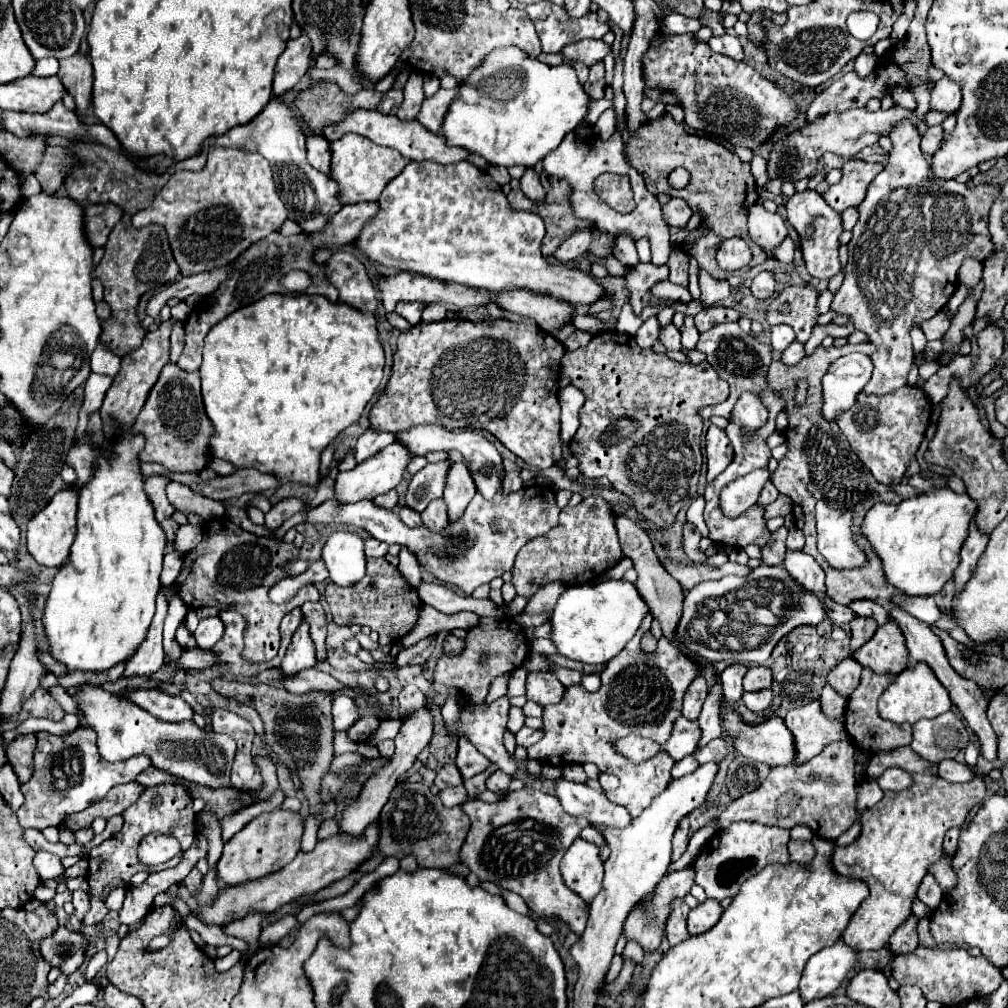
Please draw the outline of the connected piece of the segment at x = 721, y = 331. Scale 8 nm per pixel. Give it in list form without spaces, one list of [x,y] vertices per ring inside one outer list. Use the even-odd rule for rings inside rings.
[[[727,322],[727,324],[721,324],[721,326],[715,326],[713,330],[709,332],[703,332],[699,336],[699,342],[697,342],[697,350],[703,352],[707,356],[707,362],[717,370],[717,374],[727,380],[727,384],[731,386],[731,394],[725,402],[717,404],[717,406],[707,406],[701,410],[701,416],[703,418],[711,418],[711,416],[723,416],[727,420],[731,420],[731,412],[733,412],[733,406],[735,402],[739,400],[741,394],[745,392],[753,392],[757,394],[765,408],[769,410],[769,418],[765,422],[765,426],[761,426],[759,430],[753,430],[753,436],[757,438],[767,438],[775,432],[775,416],[783,410],[783,400],[777,398],[769,388],[767,388],[767,382],[765,382],[765,374],[767,374],[767,368],[771,364],[771,348],[761,344],[757,338],[753,336],[743,336],[741,334],[741,328],[737,322]]]

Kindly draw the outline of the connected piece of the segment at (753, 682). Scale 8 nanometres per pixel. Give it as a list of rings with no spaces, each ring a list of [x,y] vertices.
[[[751,666],[743,678],[743,688],[745,690],[763,690],[763,688],[771,688],[771,668],[765,666]]]

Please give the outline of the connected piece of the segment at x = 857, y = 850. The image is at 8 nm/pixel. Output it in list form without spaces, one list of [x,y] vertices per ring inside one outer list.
[[[911,774],[911,778],[913,778],[913,784],[909,788],[901,792],[885,792],[883,798],[861,816],[859,820],[861,834],[853,844],[835,848],[833,852],[833,868],[841,876],[865,880],[871,890],[869,898],[863,900],[857,914],[853,914],[849,926],[841,936],[843,942],[847,942],[857,950],[881,950],[887,946],[891,934],[911,916],[911,906],[913,906],[913,900],[917,898],[917,888],[923,882],[923,878],[929,874],[929,866],[941,858],[943,854],[941,844],[943,844],[945,830],[963,826],[969,810],[975,804],[981,804],[987,792],[983,774],[977,774],[973,780],[965,784],[951,784],[941,776],[933,776],[933,774]]]

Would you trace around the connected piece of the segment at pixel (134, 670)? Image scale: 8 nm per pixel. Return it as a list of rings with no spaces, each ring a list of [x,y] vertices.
[[[163,590],[157,594],[157,612],[153,616],[153,622],[149,626],[145,642],[139,646],[139,650],[133,654],[133,658],[127,662],[127,668],[123,676],[151,676],[157,672],[165,660],[163,652],[163,620],[167,616],[167,600]]]

